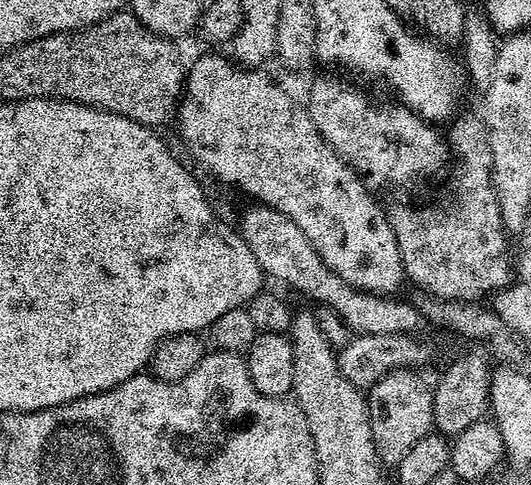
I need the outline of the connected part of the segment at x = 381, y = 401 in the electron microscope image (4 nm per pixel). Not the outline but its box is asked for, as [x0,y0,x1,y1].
[369,370,435,468]

